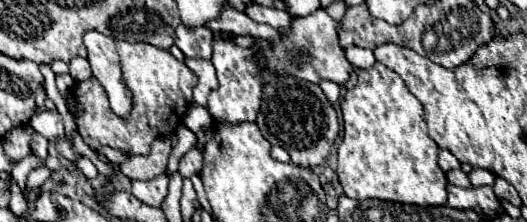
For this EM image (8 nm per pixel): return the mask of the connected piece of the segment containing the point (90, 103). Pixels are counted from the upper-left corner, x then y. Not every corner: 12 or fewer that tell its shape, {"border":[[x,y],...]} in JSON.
{"border":[[116,41],[132,113],[96,77],[70,111],[92,149],[150,155],[192,105],[196,75],[170,51]]}

